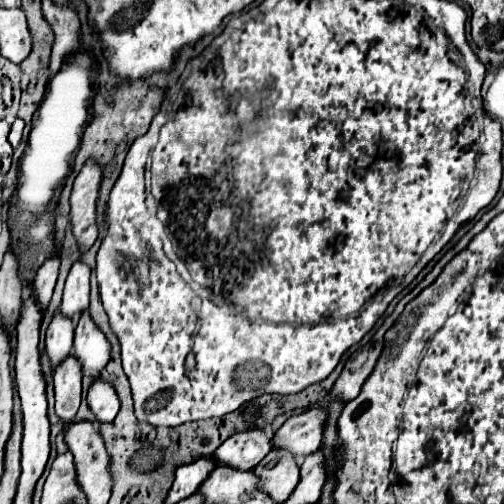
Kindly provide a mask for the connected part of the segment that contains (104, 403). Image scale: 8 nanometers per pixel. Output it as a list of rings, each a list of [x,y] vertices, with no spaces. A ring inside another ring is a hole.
[[[96,378],[88,390],[88,404],[100,422],[112,422],[120,410],[120,400],[110,382]]]

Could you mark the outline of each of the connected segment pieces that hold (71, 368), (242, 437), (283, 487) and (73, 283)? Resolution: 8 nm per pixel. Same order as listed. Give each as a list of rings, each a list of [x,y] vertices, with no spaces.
[[[66,356],[62,364],[54,370],[54,390],[56,390],[56,414],[70,424],[80,406],[80,382],[82,382],[82,366],[78,358]]]
[[[246,430],[230,436],[216,452],[216,460],[220,464],[232,466],[236,470],[254,468],[270,450],[272,450],[272,434],[264,430]]]
[[[272,450],[266,460],[254,468],[254,474],[260,478],[260,488],[274,500],[286,500],[286,496],[290,496],[298,486],[300,462],[302,460],[292,456],[288,450]]]
[[[82,260],[74,262],[64,286],[64,298],[60,310],[66,316],[76,316],[88,308],[90,298],[90,266]]]

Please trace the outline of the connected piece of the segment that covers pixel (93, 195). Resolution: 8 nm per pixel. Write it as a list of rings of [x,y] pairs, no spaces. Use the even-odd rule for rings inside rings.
[[[88,160],[72,188],[70,216],[74,224],[74,236],[78,238],[82,252],[86,252],[98,238],[96,202],[98,202],[100,182],[102,182],[102,168],[98,168],[94,160]]]

